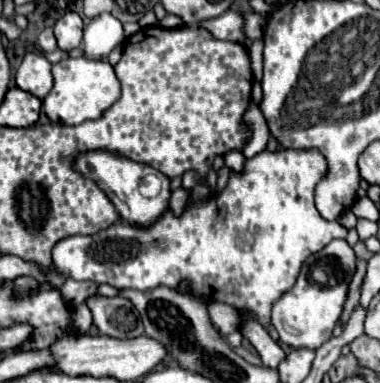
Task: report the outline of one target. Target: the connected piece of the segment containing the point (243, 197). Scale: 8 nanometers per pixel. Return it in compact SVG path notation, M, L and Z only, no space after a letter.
M277 148L275 152L271 150L263 150L259 154L255 154L255 158L247 158L245 164L243 164L243 170L241 172L233 172L229 174L229 182L227 186L209 196L207 200L203 202L193 202L189 206L185 206L185 210L181 212L181 216L175 216L169 208L149 226L133 226L129 224L127 220L119 218L113 226L109 226L107 230L101 230L97 234L91 234L91 236L69 236L61 242L55 244L53 248L53 262L55 266L59 266L59 270L63 270L63 274L67 274L67 278L73 278L73 280L91 280L91 282L97 282L97 284L109 284L109 286L115 286L119 290L123 288L133 288L133 290L153 290L157 286L169 286L169 288L179 288L181 282L187 282L187 292L205 300L205 302L223 302L223 304L229 304L233 306L241 320L251 316L255 318L263 328L269 328L271 324L271 306L287 292L291 290L291 286L295 284L297 276L299 276L299 270L301 270L301 264L305 262L307 256L319 252L321 248L325 248L333 238L345 238L347 236L347 228L341 226L337 220L329 222L325 220L319 210L315 208L315 186L319 184L319 180L323 180L323 176L327 174L327 160L323 158L323 154L319 154L319 150L291 150L291 148Z

